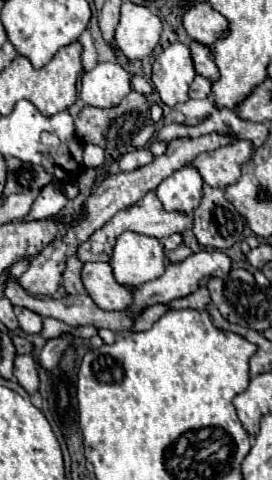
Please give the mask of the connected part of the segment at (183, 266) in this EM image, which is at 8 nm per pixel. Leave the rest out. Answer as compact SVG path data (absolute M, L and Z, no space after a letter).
M201 250L197 254L191 254L189 258L185 258L181 264L167 264L167 270L163 276L151 280L151 282L145 282L141 284L139 288L135 288L133 292L133 304L129 306L133 310L133 306L153 306L157 302L171 302L171 300L177 300L177 298L185 298L189 296L191 292L195 292L199 286L205 286L209 282L209 278L225 278L225 274L229 274L231 270L231 258L221 252L221 250Z

